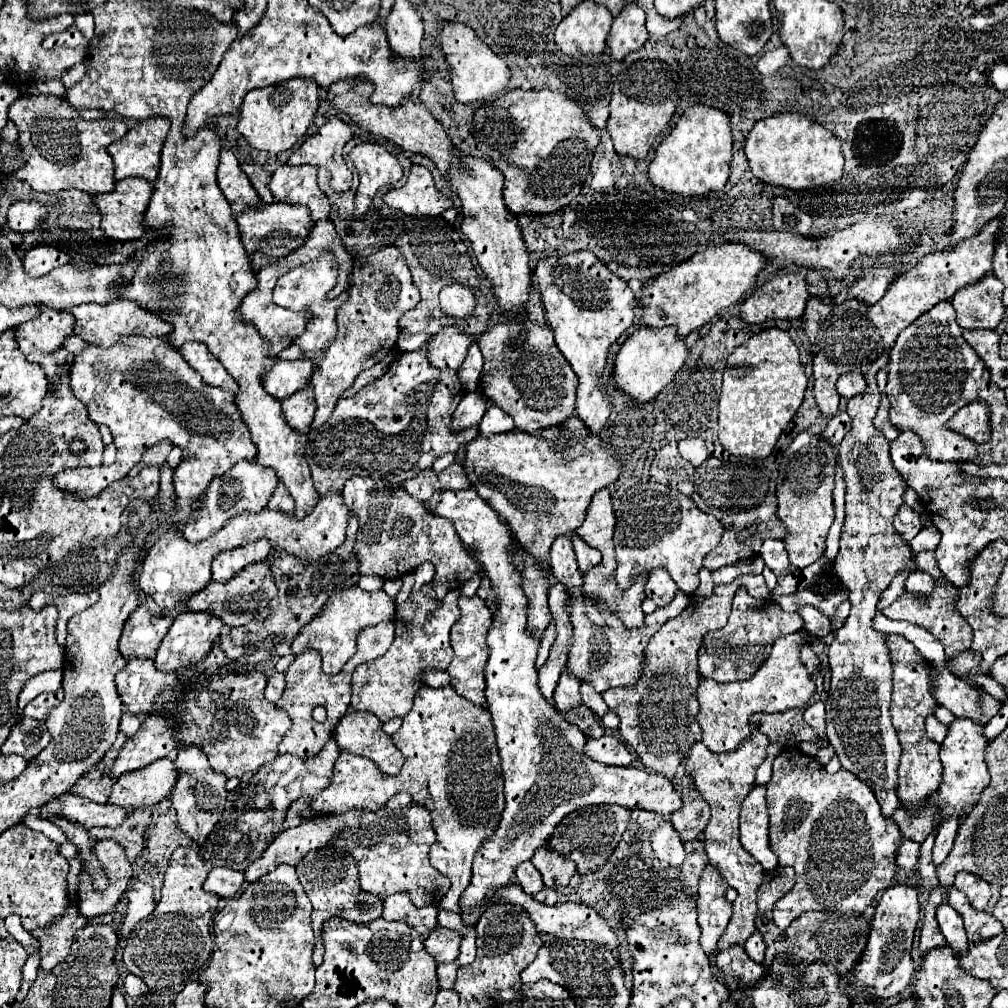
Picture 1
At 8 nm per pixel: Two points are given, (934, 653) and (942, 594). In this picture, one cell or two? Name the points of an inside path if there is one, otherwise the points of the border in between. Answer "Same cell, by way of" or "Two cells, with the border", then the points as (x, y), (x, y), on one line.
Two cells, with the border (882, 611), (886, 618), (910, 622), (925, 628), (942, 643), (947, 657)

